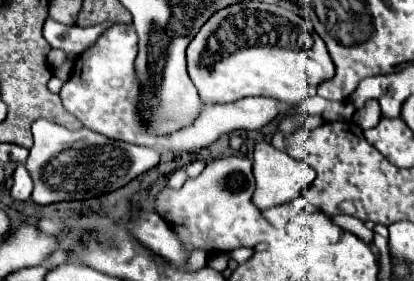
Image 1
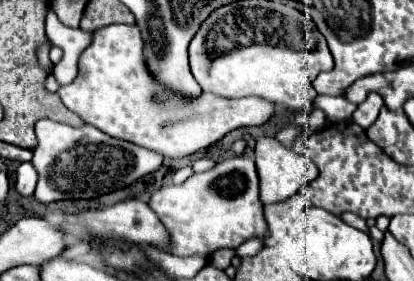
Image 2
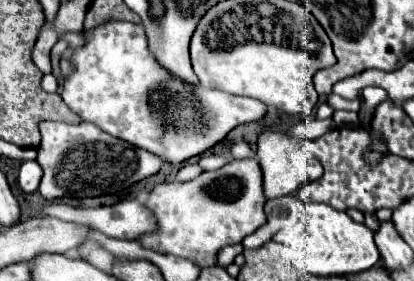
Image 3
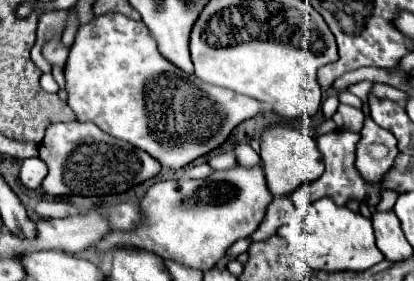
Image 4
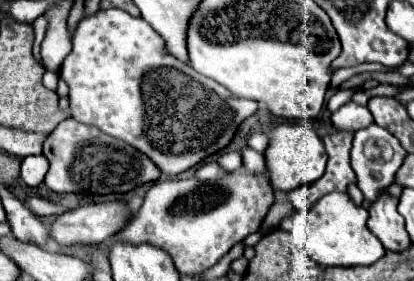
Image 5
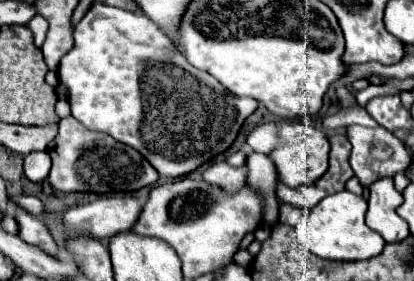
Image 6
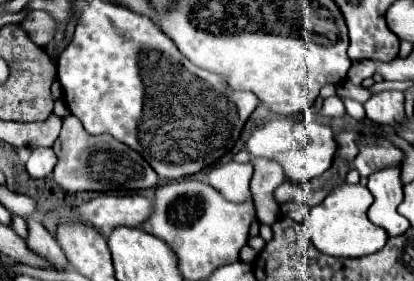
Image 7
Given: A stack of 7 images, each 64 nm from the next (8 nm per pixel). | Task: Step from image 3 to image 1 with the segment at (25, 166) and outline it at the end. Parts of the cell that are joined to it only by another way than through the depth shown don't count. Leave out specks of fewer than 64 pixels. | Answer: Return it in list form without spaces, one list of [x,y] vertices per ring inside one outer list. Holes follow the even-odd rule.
[[[20,164],[14,174],[12,174],[12,188],[10,188],[10,196],[14,200],[28,200],[32,194],[32,178],[28,174],[28,170]]]

